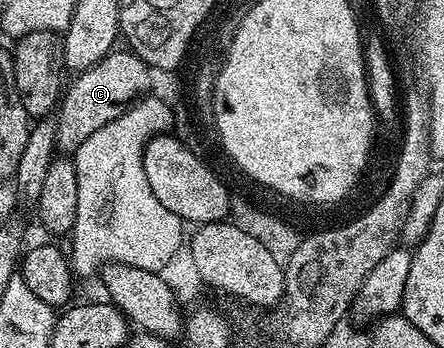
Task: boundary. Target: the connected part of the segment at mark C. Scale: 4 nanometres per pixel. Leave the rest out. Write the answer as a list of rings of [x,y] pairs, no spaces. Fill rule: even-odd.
[[[118,49],[105,55],[96,66],[88,68],[87,71],[77,72],[71,83],[69,80],[68,86],[61,96],[60,106],[56,111],[58,125],[56,129],[57,150],[62,153],[77,151],[80,145],[84,145],[84,141],[88,141],[88,137],[92,137],[92,133],[96,133],[96,129],[104,129],[104,125],[108,125],[113,119],[122,115],[126,107],[133,104],[142,94],[147,92],[145,90],[151,86],[150,75],[151,70],[146,66],[146,63],[134,52],[124,49]]]

